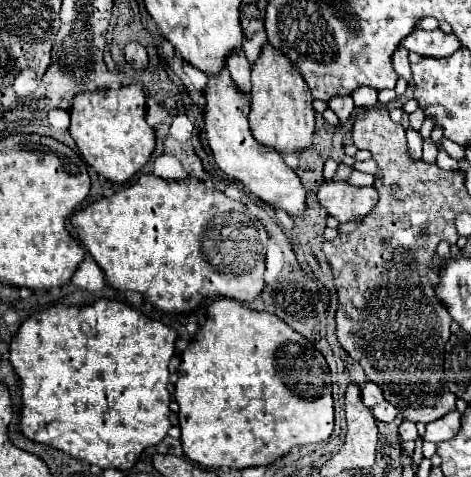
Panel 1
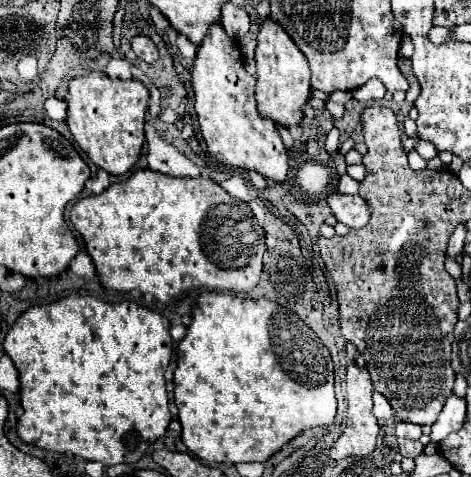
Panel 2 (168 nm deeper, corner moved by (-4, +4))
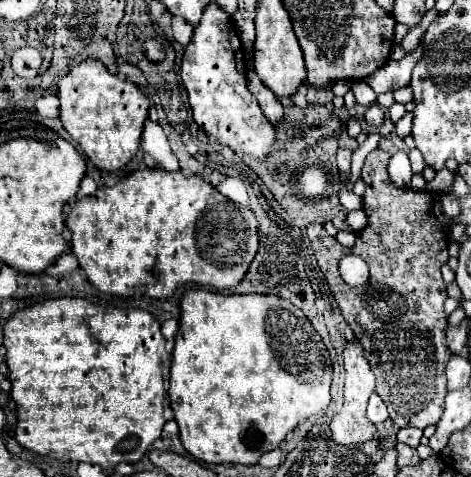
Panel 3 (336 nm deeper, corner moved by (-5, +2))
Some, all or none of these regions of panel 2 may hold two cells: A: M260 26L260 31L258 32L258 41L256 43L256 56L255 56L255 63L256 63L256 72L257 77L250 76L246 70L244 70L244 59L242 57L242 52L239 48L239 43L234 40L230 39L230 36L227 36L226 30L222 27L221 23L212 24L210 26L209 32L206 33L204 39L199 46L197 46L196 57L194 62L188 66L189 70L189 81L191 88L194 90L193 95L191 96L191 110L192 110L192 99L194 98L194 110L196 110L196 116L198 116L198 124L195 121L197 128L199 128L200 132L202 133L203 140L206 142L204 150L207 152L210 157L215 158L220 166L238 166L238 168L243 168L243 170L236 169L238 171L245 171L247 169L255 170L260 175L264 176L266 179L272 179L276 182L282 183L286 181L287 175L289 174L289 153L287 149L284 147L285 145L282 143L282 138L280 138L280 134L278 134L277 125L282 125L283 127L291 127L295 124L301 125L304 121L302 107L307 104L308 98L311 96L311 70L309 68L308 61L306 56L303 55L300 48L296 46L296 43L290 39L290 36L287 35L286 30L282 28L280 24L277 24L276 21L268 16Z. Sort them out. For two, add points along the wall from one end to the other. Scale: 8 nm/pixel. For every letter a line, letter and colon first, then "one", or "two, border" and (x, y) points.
A: two, border (257, 77), (254, 95), (257, 110), (263, 117), (272, 119), (277, 124)

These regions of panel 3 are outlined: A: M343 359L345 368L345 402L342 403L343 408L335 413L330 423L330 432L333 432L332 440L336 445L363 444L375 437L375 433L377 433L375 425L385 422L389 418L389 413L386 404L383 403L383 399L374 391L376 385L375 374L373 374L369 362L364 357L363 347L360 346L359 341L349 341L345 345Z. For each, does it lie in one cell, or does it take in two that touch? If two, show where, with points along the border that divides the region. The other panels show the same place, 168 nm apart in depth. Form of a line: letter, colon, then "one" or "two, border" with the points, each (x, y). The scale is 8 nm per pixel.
A: two, border (374, 391), (368, 398), (365, 411), (366, 417), (374, 425)

